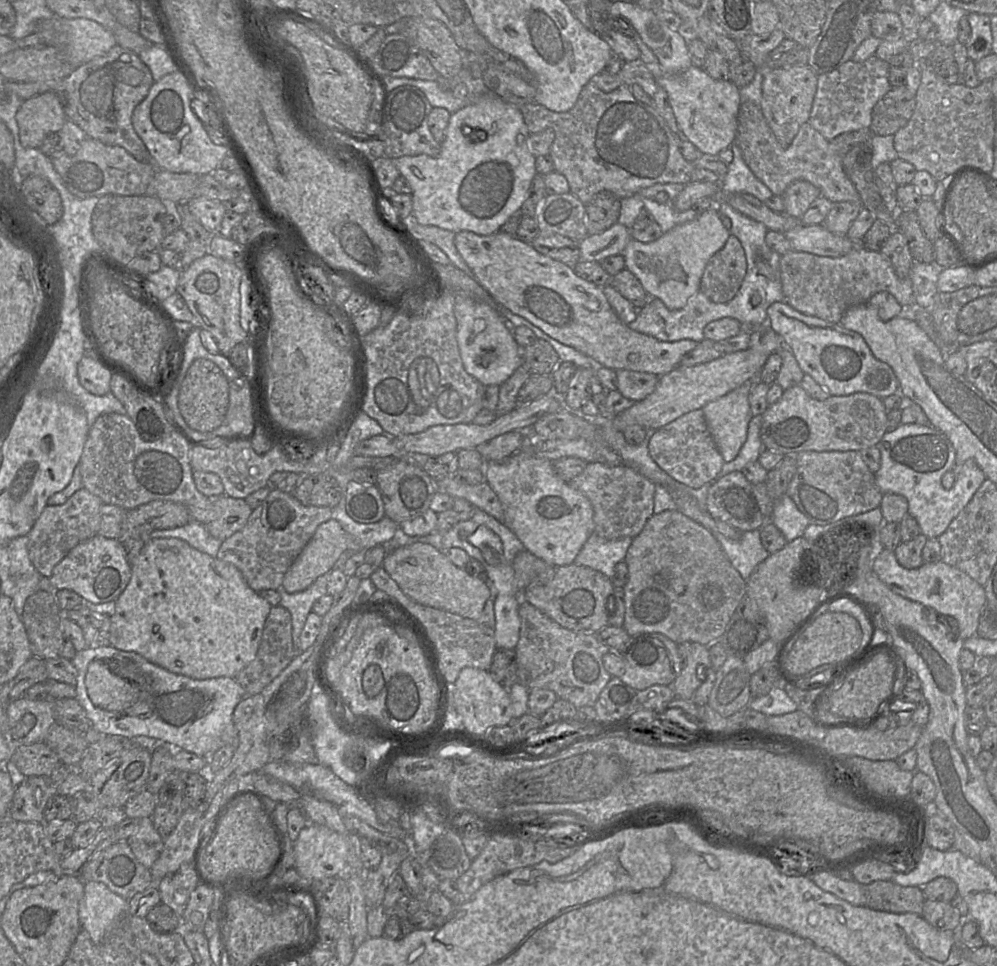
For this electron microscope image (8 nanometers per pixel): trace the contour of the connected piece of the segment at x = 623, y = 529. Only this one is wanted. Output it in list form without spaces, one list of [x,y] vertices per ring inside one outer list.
[[[588,463],[583,472],[568,484],[589,499],[594,512],[594,532],[607,540],[636,537],[654,514],[656,484],[624,464]]]

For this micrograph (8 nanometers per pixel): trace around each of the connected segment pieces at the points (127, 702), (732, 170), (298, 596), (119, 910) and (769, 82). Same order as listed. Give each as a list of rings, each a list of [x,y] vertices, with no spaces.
[[[109,659],[93,660],[88,665],[85,683],[88,696],[92,703],[107,711],[122,711],[131,706],[133,697],[139,693],[139,688],[134,680],[122,678],[110,671]]]
[[[734,142],[730,147],[733,161],[728,165],[727,173],[720,179],[720,188],[724,195],[745,193],[756,197],[761,202],[772,198],[774,194],[749,169],[738,145]]]
[[[331,571],[318,577],[308,588],[296,593],[286,592],[282,586],[276,589],[280,594],[280,606],[291,614],[292,639],[295,656],[299,652],[300,633],[305,625],[308,614],[312,611],[313,603],[321,596],[327,594],[327,584]]]
[[[84,882],[84,895],[79,904],[82,930],[89,933],[93,943],[116,927],[128,914],[128,900],[112,892],[101,882]]]
[[[808,66],[774,68],[764,72],[761,109],[764,117],[783,148],[787,148],[800,127],[809,119],[817,90],[818,75]]]

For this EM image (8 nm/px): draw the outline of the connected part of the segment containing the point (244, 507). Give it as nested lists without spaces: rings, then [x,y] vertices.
[[[224,494],[209,498],[216,512],[216,518],[205,524],[210,535],[223,541],[245,526],[253,510],[245,499]]]

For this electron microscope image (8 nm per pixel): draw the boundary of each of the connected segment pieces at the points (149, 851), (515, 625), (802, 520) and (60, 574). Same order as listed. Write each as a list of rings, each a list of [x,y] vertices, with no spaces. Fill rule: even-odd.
[[[148,817],[140,820],[138,831],[126,841],[137,860],[150,869],[162,851],[164,839],[155,829],[152,818]]]
[[[498,594],[495,597],[495,644],[496,649],[515,649],[519,640],[519,595]]]
[[[787,494],[773,501],[773,512],[769,521],[781,531],[787,542],[803,536],[810,524]]]
[[[96,534],[95,536],[80,542],[54,567],[50,576],[52,590],[69,589],[86,601],[92,604],[104,603],[116,600],[126,588],[131,578],[131,564],[127,558],[127,553],[122,540],[111,539]]]

